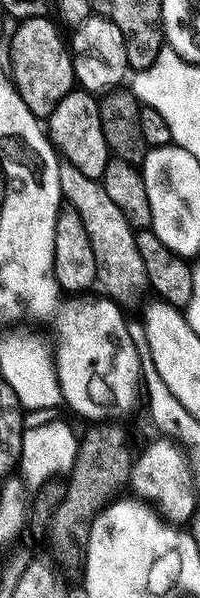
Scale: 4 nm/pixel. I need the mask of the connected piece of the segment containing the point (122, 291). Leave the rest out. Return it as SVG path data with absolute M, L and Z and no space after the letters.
M61 162L58 181L63 202L79 217L82 229L94 249L96 283L104 290L101 292L121 305L134 302L148 287L146 265L142 265L142 253L138 253L136 244L136 231L126 217L122 217L122 209L110 201L101 180L86 177L74 169L74 165Z

